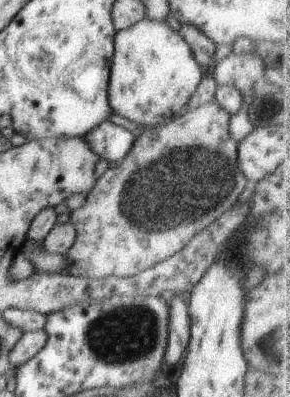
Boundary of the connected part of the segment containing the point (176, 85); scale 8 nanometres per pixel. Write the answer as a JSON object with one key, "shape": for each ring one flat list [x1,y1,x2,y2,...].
{"shape":[[140,20,129,28,116,31,114,36,114,53,110,61,107,89,109,106,113,114,119,114,145,128,155,127,180,114,195,94,205,73,183,36,175,32,165,20]]}

